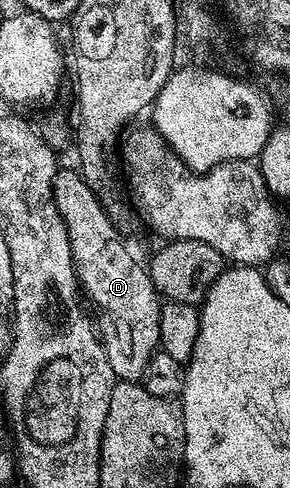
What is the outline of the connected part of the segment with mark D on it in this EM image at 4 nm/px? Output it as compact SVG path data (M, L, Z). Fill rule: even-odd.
M59 167L55 171L54 205L62 215L70 239L77 283L82 283L87 298L98 307L96 328L114 375L118 380L141 381L150 357L160 348L158 335L163 301L150 281L150 273L143 265L141 268L122 245L109 211L75 169L73 172Z

